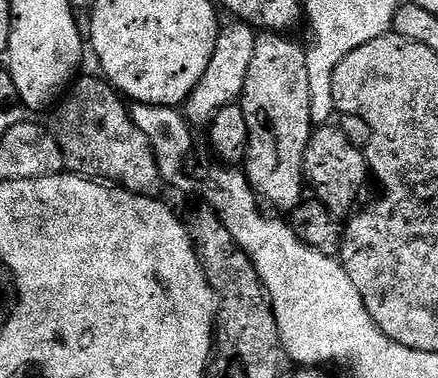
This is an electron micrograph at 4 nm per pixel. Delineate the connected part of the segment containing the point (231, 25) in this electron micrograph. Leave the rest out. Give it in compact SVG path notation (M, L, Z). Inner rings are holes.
M230 19L218 30L216 47L212 51L212 59L208 59L208 67L204 75L200 75L200 83L190 92L184 102L184 112L191 122L200 125L211 122L215 114L224 106L237 102L244 91L244 79L248 79L248 66L252 64L252 55L256 55L256 43L259 34L255 26L242 19Z

